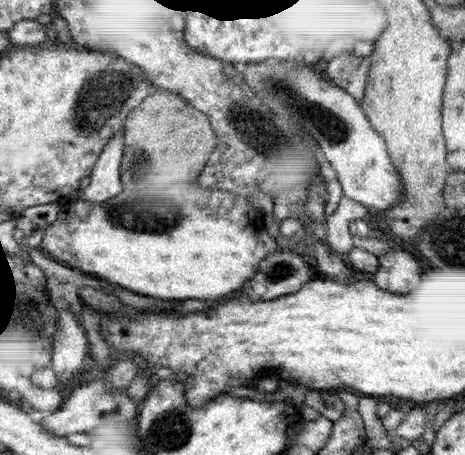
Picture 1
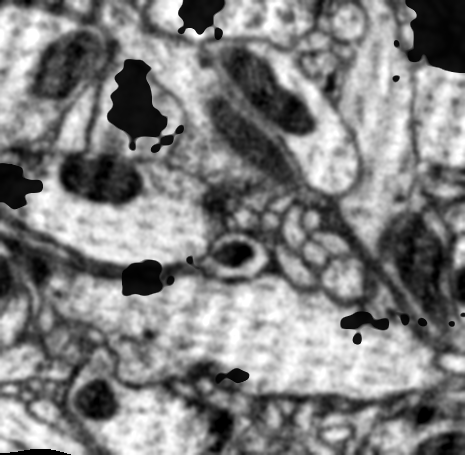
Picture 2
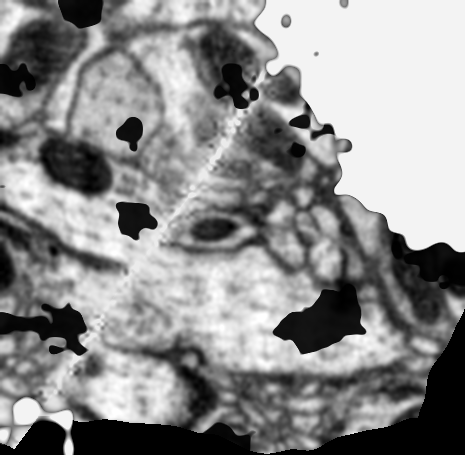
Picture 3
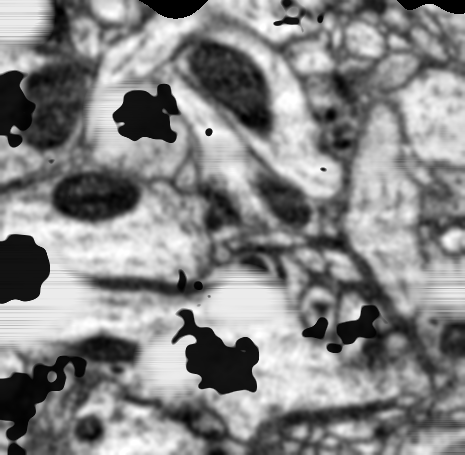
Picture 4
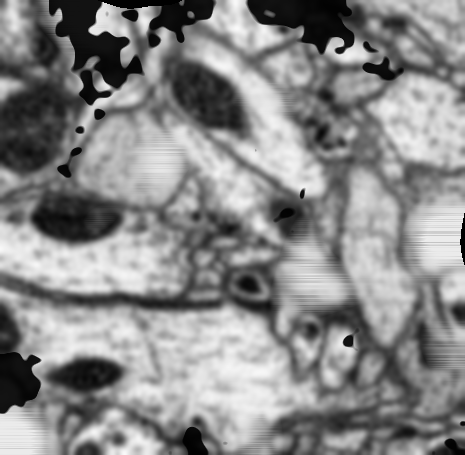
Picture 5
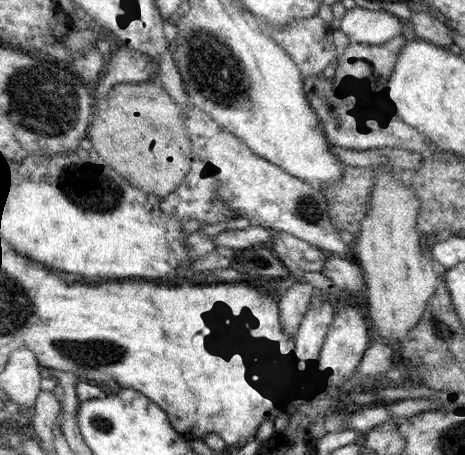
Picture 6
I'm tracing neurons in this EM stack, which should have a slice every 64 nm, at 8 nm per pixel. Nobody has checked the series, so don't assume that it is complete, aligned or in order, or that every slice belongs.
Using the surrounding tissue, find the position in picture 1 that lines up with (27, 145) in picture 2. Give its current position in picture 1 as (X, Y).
(65, 194)

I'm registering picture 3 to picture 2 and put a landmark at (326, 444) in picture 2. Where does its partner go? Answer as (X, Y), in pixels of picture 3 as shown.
(302, 430)

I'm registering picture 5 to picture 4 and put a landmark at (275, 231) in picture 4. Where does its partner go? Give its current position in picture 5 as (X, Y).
(271, 245)

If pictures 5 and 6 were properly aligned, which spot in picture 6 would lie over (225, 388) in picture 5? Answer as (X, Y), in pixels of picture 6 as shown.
(232, 376)

